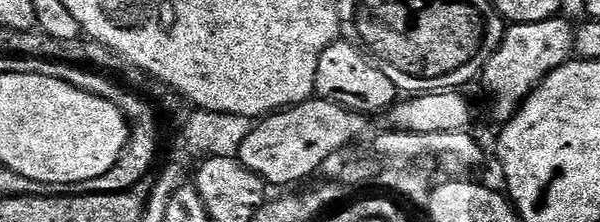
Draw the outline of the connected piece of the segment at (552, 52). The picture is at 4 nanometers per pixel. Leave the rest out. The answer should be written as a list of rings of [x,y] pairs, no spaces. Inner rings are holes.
[[[563,17],[535,23],[516,23],[507,26],[506,36],[494,56],[486,62],[480,76],[480,84],[490,94],[490,111],[499,121],[511,119],[514,112],[531,91],[560,65],[571,58],[574,50],[575,28]]]

